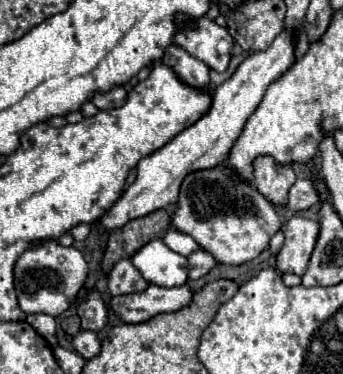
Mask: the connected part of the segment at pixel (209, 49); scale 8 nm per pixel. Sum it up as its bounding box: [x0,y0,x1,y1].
[174,16,234,72]

